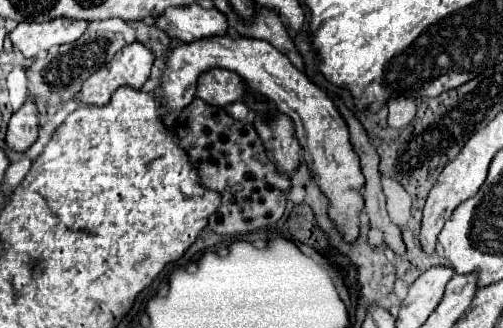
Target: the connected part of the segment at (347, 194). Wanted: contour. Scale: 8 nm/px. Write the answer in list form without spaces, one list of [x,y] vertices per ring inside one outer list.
[[[227,33],[203,37],[193,43],[181,43],[169,53],[163,69],[165,79],[161,81],[165,99],[163,107],[167,107],[167,111],[181,111],[183,107],[187,107],[193,101],[199,75],[211,67],[223,67],[239,73],[245,79],[247,87],[265,95],[277,105],[283,115],[293,121],[295,137],[303,147],[303,159],[307,163],[307,169],[323,191],[323,195],[329,199],[329,219],[335,223],[345,243],[355,243],[361,227],[361,189],[365,177],[359,167],[359,157],[349,141],[349,129],[341,113],[337,111],[333,99],[317,85],[313,85],[281,51],[271,47],[271,43],[251,37],[233,37],[231,33]]]

